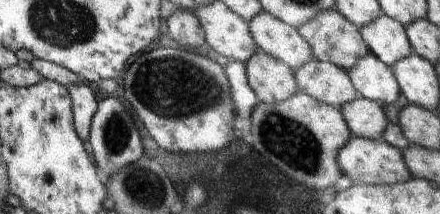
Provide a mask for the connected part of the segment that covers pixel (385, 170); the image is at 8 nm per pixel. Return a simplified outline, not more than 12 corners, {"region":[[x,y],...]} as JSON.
{"region":[[352,135],[337,154],[353,184],[407,182],[403,150]]}

